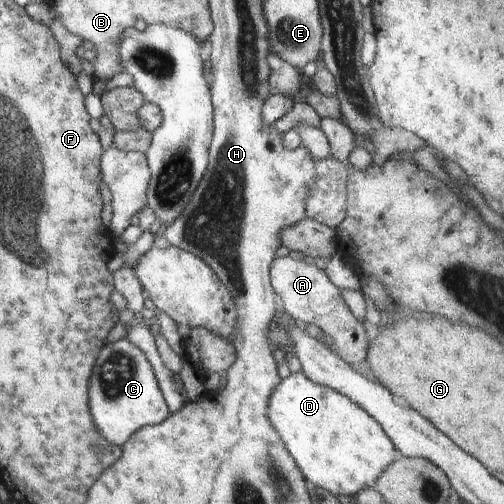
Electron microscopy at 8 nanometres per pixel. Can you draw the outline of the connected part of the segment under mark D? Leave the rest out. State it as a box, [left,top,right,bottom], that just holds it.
[268,370,400,496]

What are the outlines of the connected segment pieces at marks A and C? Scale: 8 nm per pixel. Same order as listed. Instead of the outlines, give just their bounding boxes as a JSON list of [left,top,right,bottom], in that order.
[[269,255,369,367],[90,337,171,448]]

